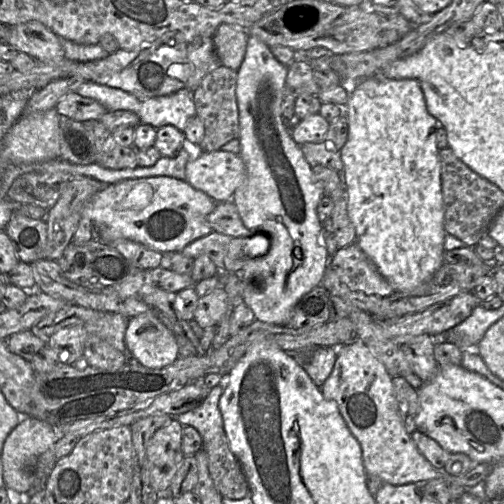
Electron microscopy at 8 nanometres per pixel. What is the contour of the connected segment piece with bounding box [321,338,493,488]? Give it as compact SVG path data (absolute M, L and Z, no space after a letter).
M358 338L337 348L333 370L321 386L321 393L326 399L337 403L347 427L361 446L366 472L378 476L383 483L400 486L438 479L448 486L460 485L470 488L484 481L493 469L493 464L478 463L464 474L451 475L444 467L432 466L404 429L398 413L392 376Z

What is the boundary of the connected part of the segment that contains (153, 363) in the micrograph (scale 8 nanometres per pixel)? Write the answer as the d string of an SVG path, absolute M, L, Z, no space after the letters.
M154 309L128 320L125 344L126 353L148 368L165 368L179 359L176 338Z

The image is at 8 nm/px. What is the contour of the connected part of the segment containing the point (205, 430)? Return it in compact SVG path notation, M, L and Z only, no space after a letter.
M222 376L221 383L212 388L205 400L195 409L174 418L183 426L195 428L204 442L210 442L217 433L225 434L223 420L219 410L219 400L227 385L227 377Z

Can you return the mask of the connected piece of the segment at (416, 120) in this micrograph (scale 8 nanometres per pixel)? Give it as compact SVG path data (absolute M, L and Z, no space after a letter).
M380 75L360 81L351 88L343 113L348 120L348 137L342 147L340 157L343 162L342 179L347 191L347 213L352 222L356 238L355 243L374 263L380 274L391 284L396 292L412 290L427 281L444 263L444 204L441 190L441 165L439 148L436 143L436 132L441 128L440 122L426 108L425 98L416 79L387 79Z

